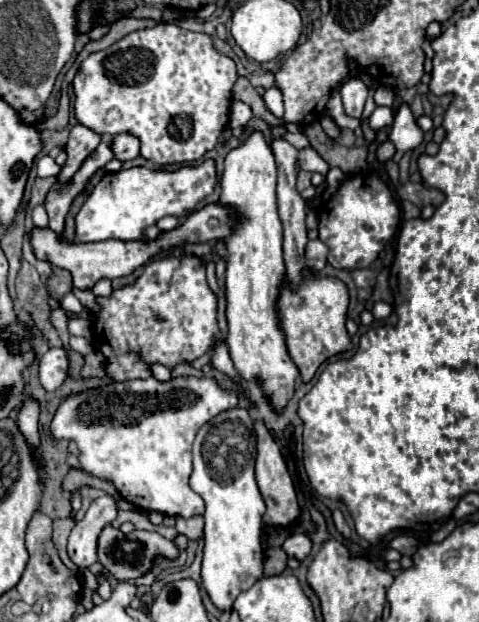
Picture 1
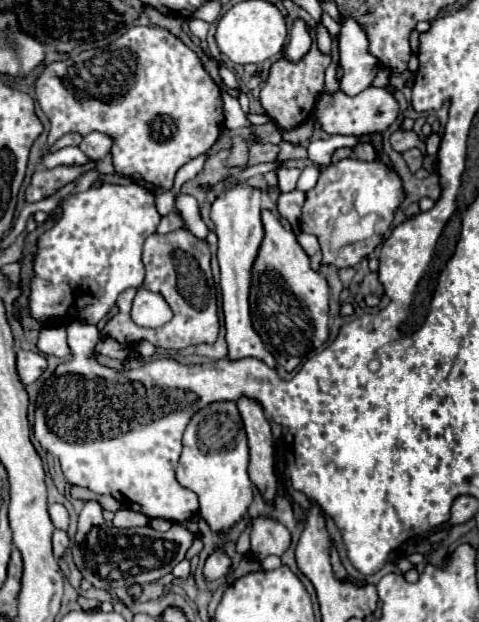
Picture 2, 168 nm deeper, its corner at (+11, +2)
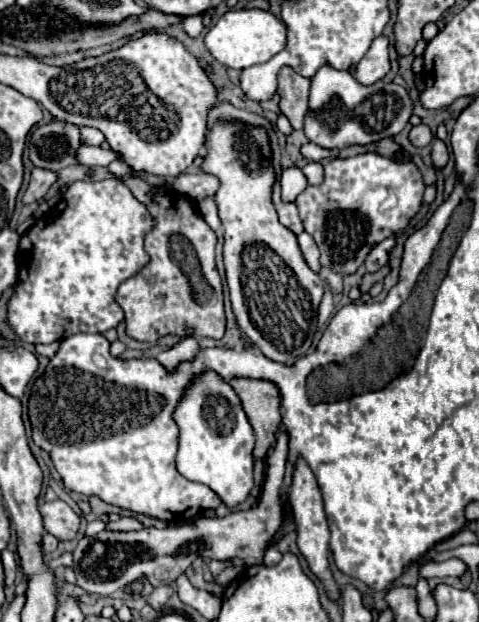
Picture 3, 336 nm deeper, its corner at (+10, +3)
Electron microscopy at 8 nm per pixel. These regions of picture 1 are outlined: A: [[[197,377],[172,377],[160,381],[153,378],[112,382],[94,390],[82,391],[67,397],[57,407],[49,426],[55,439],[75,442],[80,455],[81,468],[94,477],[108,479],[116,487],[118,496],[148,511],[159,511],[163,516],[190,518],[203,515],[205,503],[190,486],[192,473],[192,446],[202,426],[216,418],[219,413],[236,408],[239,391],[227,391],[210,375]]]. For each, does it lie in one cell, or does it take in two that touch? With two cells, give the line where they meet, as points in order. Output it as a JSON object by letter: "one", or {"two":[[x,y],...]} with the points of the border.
{"A":"one"}

